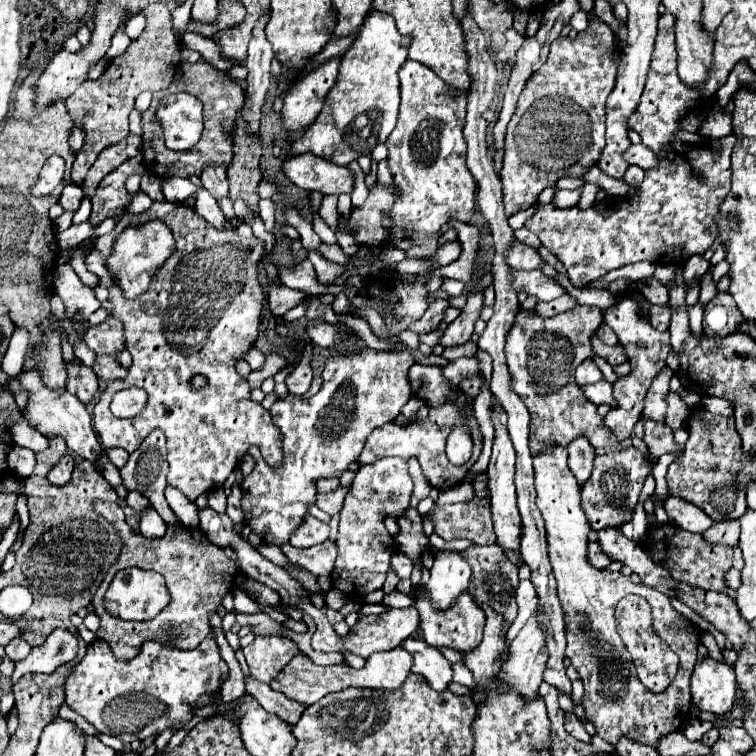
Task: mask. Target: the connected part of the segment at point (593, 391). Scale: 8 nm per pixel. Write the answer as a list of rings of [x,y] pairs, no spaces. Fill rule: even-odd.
[[[601,380],[599,384],[589,384],[589,386],[581,386],[581,390],[585,392],[585,396],[591,398],[593,404],[607,404],[607,406],[617,406],[617,402],[613,400],[613,386],[607,380]]]

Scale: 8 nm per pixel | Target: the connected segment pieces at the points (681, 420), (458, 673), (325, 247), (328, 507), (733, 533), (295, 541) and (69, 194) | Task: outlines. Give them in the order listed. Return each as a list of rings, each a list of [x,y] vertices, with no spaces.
[[[677,392],[667,394],[667,414],[665,414],[665,424],[671,430],[685,428],[685,416],[689,412],[689,406],[679,398]]]
[[[453,664],[453,682],[459,682],[463,686],[467,686],[469,690],[473,690],[473,686],[477,686],[477,682],[473,682],[473,674],[469,674],[469,668],[465,668],[463,664]]]
[[[321,244],[319,248],[317,248],[317,252],[323,256],[323,258],[327,258],[327,260],[331,260],[331,262],[335,262],[335,264],[341,264],[341,266],[347,266],[349,264],[349,256],[347,254],[343,254],[343,250],[337,246],[337,244]]]
[[[339,486],[337,490],[331,492],[331,494],[317,494],[317,502],[315,502],[315,504],[317,504],[323,512],[327,512],[329,516],[339,514],[339,510],[343,508],[343,502],[348,490],[348,487]]]
[[[725,520],[725,522],[715,522],[709,530],[701,534],[705,542],[711,544],[725,544],[725,546],[737,546],[739,542],[739,520]]]
[[[305,514],[305,522],[297,528],[297,534],[289,538],[289,544],[295,548],[311,548],[313,544],[321,544],[329,538],[329,526],[321,520],[317,520],[311,514]]]
[[[67,184],[67,186],[63,188],[63,192],[61,192],[59,204],[61,204],[63,210],[67,210],[67,212],[77,212],[81,200],[83,200],[83,190],[81,190],[81,186],[75,186],[75,184],[71,186],[71,184]]]

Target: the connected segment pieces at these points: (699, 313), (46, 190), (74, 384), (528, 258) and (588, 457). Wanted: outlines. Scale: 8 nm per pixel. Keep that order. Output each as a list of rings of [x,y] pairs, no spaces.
[[[697,302],[697,304],[688,307],[688,312],[690,330],[695,338],[701,340],[704,336],[702,326],[704,312],[703,307],[699,302]]]
[[[57,155],[50,156],[42,167],[36,184],[31,188],[33,196],[43,197],[50,194],[62,182],[64,172],[64,160]]]
[[[81,360],[65,362],[65,370],[67,370],[67,388],[71,390],[71,394],[75,394],[83,404],[89,404],[91,398],[99,392],[95,372],[83,366]]]
[[[513,240],[513,246],[509,248],[509,254],[505,254],[505,260],[515,270],[537,270],[539,264],[543,262],[537,250],[529,248],[517,240]]]
[[[575,438],[569,446],[569,470],[577,478],[579,486],[589,480],[591,470],[593,470],[593,460],[595,460],[595,448],[589,444],[587,438]]]

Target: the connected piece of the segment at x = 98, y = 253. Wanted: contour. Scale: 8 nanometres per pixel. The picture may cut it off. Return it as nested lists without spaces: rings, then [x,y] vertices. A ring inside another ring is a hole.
[[[153,202],[153,206],[141,214],[141,216],[129,216],[123,214],[111,234],[97,238],[97,244],[89,252],[89,258],[85,258],[87,270],[97,274],[101,278],[101,286],[109,290],[109,302],[113,304],[111,316],[117,318],[123,324],[125,330],[125,348],[133,356],[133,366],[127,370],[127,376],[123,380],[107,382],[103,394],[99,396],[95,410],[93,410],[93,426],[99,434],[99,440],[105,448],[121,446],[127,452],[135,452],[139,444],[145,440],[145,436],[161,428],[167,436],[167,462],[169,462],[169,474],[167,484],[179,488],[189,500],[195,502],[203,492],[217,490],[225,484],[229,474],[235,470],[239,460],[245,456],[247,448],[257,444],[261,446],[261,454],[265,462],[271,466],[279,466],[283,462],[281,452],[281,436],[279,430],[273,426],[269,412],[253,402],[249,398],[249,384],[243,376],[237,374],[235,362],[243,358],[243,354],[253,346],[257,338],[257,330],[261,324],[261,308],[263,308],[263,290],[257,282],[257,268],[259,260],[265,256],[265,242],[247,242],[237,240],[235,232],[231,230],[231,224],[227,222],[225,232],[217,232],[211,224],[207,224],[191,206],[187,204],[171,204],[171,202]],[[151,220],[161,220],[167,224],[167,228],[173,232],[173,238],[177,242],[175,252],[167,262],[157,270],[153,276],[153,282],[149,284],[149,290],[141,294],[137,300],[127,300],[117,282],[109,278],[109,270],[105,270],[105,254],[113,250],[113,238],[121,234],[129,226],[139,226]],[[225,246],[235,246],[235,256],[231,256]],[[193,376],[205,376],[207,384],[201,390],[191,388]],[[123,388],[143,388],[147,392],[147,406],[141,414],[133,418],[115,418],[109,410],[111,398],[115,392]]]

